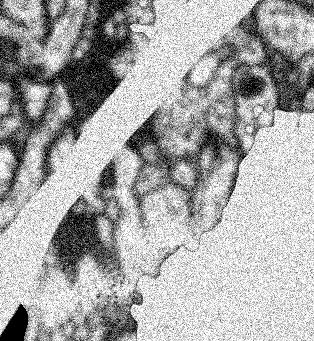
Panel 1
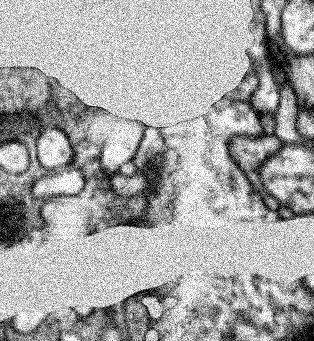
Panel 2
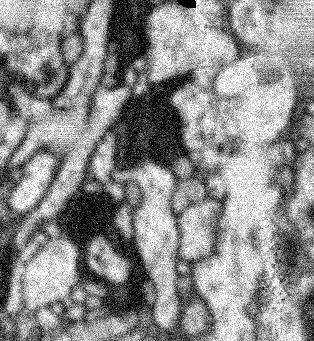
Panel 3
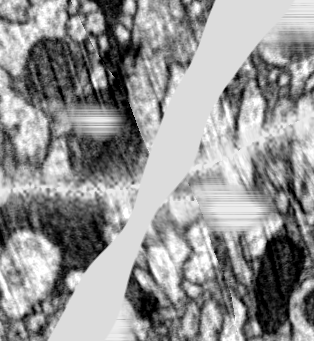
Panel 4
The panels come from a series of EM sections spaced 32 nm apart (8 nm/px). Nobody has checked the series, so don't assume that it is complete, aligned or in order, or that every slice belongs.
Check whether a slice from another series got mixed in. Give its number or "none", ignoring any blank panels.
2

